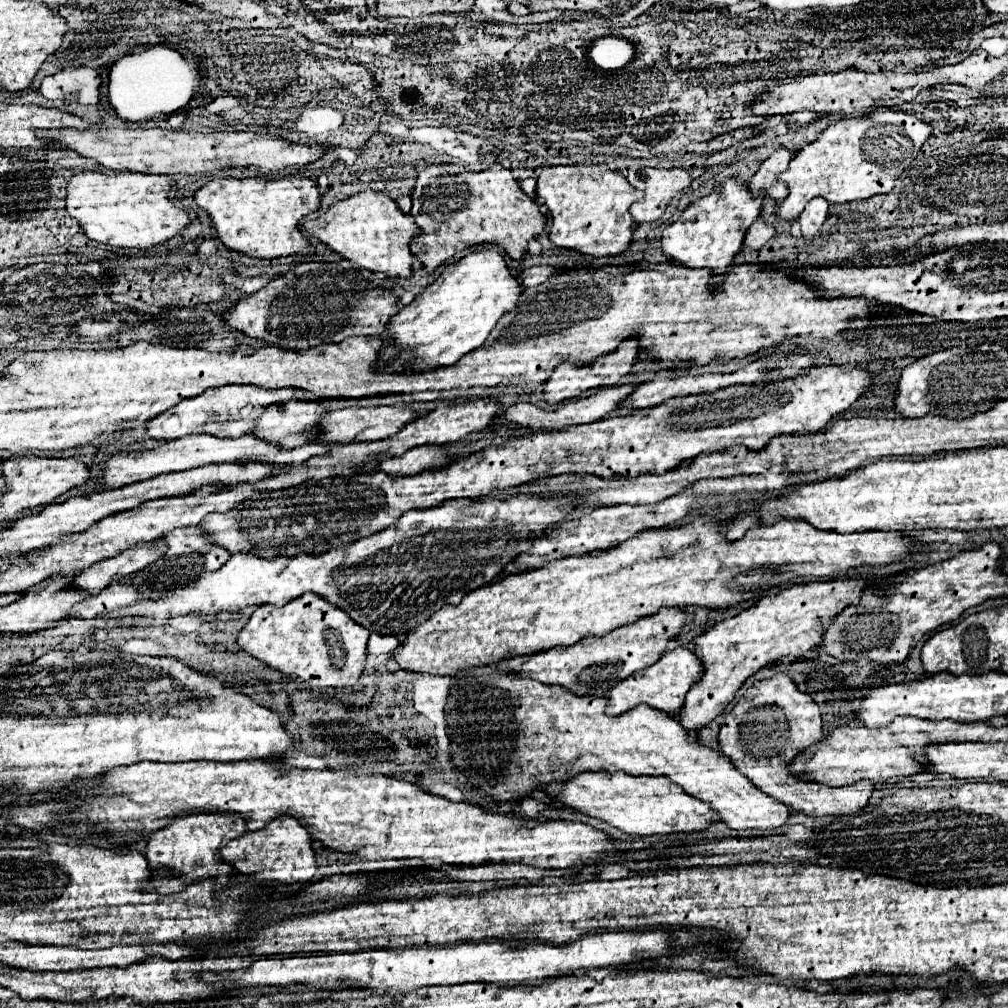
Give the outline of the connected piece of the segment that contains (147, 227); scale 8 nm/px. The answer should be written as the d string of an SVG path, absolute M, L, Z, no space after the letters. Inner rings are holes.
M80 171L66 187L66 211L80 223L82 231L92 241L112 247L150 249L152 245L178 235L190 223L188 215L170 201L170 181L172 177L166 175L104 175L96 171Z

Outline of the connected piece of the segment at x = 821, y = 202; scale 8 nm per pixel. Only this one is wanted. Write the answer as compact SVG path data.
M814 197L798 217L802 225L802 235L806 239L814 239L816 235L820 235L820 227L826 215L828 215L828 201L822 197Z

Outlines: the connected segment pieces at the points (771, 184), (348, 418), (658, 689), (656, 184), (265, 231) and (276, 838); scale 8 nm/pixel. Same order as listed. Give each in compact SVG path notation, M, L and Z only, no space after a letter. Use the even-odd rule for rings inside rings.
M782 147L778 151L774 151L766 161L762 161L760 169L750 179L752 191L758 193L760 189L764 189L768 197L772 197L776 201L782 201L788 195L788 189L784 187L784 181L778 175L788 167L792 157L794 157L794 153L788 151L786 147Z
M380 405L380 407L346 407L332 411L322 419L322 439L326 443L352 443L352 441L376 441L386 439L388 435L398 433L404 429L410 421L414 421L418 413L410 409L408 405Z
M686 647L668 649L668 653L664 653L654 665L650 665L642 671L636 671L634 675L630 675L614 685L614 689L610 691L610 703L606 707L606 713L622 715L640 703L656 707L666 713L678 713L684 707L684 697L686 697L688 689L694 683L698 683L702 679L702 675L704 675L702 661L690 649L686 649Z
M636 165L628 167L624 175L632 187L644 191L644 197L630 207L630 215L636 223L658 221L668 207L668 201L692 183L686 169L656 169Z
M212 179L194 193L194 201L210 215L218 239L232 251L248 253L250 257L274 259L308 249L306 237L298 231L300 219L320 207L318 185L282 187L270 181L252 179Z
M278 817L258 831L248 831L222 847L222 859L232 863L238 873L258 873L262 881L296 883L310 881L316 873L316 855L308 831L294 817Z

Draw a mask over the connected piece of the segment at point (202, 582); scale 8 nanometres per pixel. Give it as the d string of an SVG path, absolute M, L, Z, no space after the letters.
M514 495L510 499L450 499L440 507L408 511L388 529L372 537L358 539L316 557L308 553L276 559L260 559L250 553L232 555L222 569L214 573L206 571L196 583L164 595L142 595L134 585L116 581L102 593L76 603L68 617L238 613L264 603L282 607L306 591L312 591L346 611L368 631L402 635L428 621L430 615L446 603L456 605L470 591L490 583L506 563L522 551L528 551L530 531L544 531L564 521L572 505L574 503L566 499L548 501L530 495Z

